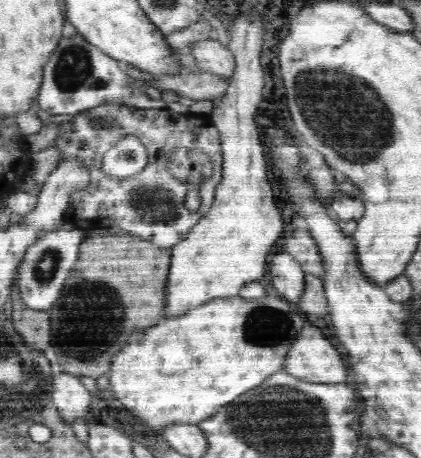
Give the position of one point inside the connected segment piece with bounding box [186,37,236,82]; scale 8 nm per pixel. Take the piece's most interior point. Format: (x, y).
(212, 57)

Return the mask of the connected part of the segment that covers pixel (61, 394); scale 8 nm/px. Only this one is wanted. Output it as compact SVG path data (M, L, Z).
M60 374L54 376L52 406L66 422L76 422L85 418L92 404L92 394L77 376Z

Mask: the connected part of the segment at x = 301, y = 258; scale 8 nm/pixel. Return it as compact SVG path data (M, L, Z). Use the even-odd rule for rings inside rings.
M302 230L294 232L292 238L288 238L288 242L286 242L286 252L301 264L305 273L319 277L324 274L324 263L320 257L320 249L308 232L302 232Z

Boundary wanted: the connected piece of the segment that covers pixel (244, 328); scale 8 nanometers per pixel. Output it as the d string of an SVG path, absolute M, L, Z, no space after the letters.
M264 296L264 298L260 297L246 300L242 297L228 297L225 299L209 300L206 304L201 304L198 308L190 309L188 314L178 316L178 318L162 318L160 324L156 324L156 326L152 326L152 328L146 328L144 340L142 340L140 344L126 344L118 354L115 354L114 362L111 362L111 369L108 372L109 384L112 385L112 390L115 394L113 400L120 400L120 402L114 403L126 406L132 416L134 416L136 422L151 426L159 431L166 426L178 423L198 425L203 420L210 418L215 412L218 412L220 406L232 402L232 400L238 398L240 394L244 394L244 392L248 392L248 390L260 386L270 374L282 370L286 353L290 345L297 339L297 336L302 331L302 326L304 326L302 314L303 313L300 312L293 303L288 302L282 297Z

